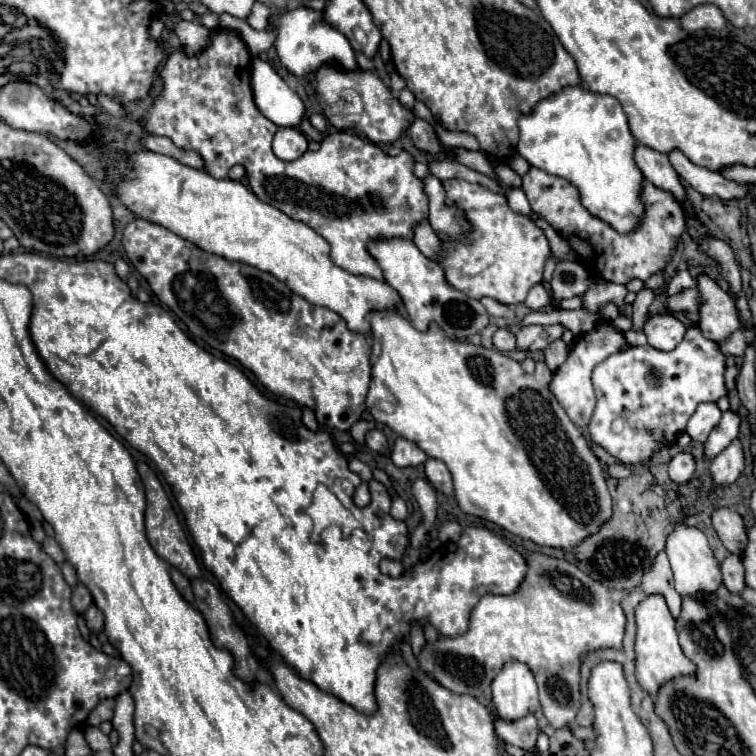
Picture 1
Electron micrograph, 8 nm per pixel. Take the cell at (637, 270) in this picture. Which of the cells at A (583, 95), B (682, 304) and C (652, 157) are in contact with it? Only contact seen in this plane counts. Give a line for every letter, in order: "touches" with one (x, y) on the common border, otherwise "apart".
A: touches (587, 209)
B: apart
C: touches (663, 190)

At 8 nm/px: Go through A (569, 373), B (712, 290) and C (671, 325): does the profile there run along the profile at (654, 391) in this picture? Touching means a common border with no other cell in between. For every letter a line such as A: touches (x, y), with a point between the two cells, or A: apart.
A: touches (592, 385)
B: touches (705, 336)
C: touches (672, 348)

